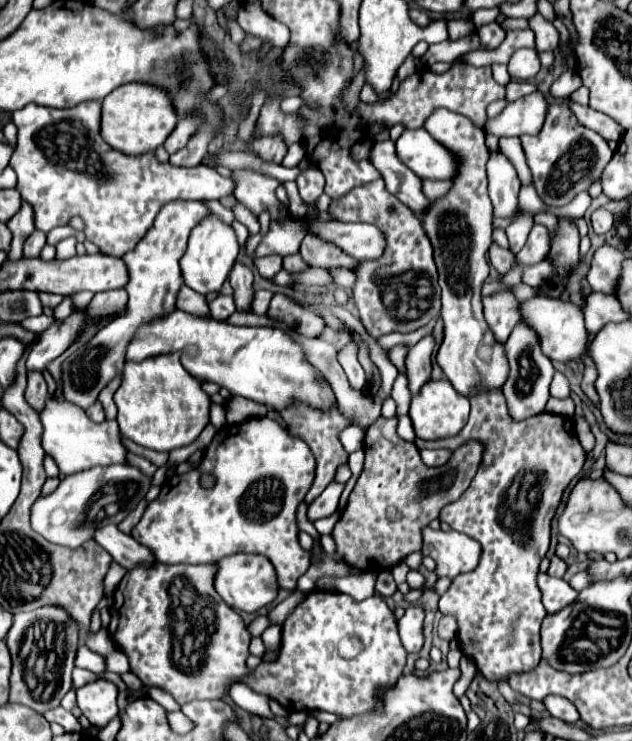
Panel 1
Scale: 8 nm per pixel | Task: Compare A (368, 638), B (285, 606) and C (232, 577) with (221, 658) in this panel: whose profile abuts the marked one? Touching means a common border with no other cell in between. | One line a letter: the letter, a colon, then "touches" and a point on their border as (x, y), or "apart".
A: touches (248, 677)
B: apart
C: touches (219, 594)

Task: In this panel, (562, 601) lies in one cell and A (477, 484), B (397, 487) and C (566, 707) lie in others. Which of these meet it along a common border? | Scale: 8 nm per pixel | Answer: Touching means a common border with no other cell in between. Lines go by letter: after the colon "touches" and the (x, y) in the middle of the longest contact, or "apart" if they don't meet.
A: touches (541, 593)
B: apart
C: apart

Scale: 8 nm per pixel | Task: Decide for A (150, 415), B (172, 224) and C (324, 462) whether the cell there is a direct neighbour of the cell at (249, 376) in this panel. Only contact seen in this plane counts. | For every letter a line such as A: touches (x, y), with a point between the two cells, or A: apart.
A: touches (168, 353)
B: touches (145, 325)
C: touches (307, 406)

